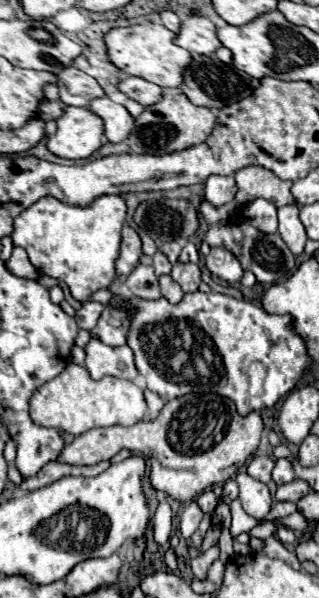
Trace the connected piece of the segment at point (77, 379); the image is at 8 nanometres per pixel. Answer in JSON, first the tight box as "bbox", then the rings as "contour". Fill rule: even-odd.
{"bbox":[30,363,146,437],"contour":[[[68,363],[58,377],[40,385],[36,393],[30,397],[30,417],[32,421],[36,421],[36,425],[60,429],[62,433],[74,437],[94,427],[112,427],[112,425],[130,427],[138,423],[144,417],[144,413],[146,413],[146,401],[142,389],[136,383],[118,377],[102,377],[100,381],[94,381],[88,369],[76,363]]]}

